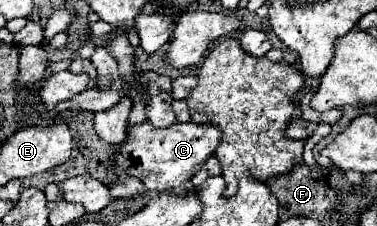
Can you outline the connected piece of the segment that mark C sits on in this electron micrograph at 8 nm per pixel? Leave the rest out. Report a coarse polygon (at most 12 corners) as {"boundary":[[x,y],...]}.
{"boundary":[[139,123],[117,149],[147,191],[199,173],[219,143],[215,125]]}

